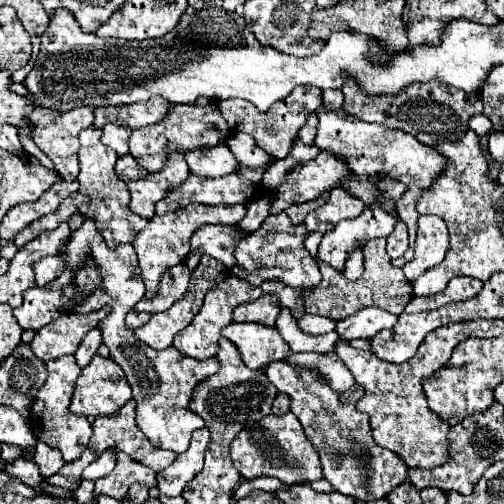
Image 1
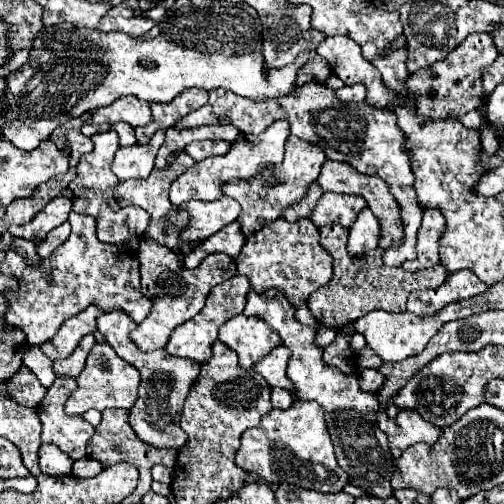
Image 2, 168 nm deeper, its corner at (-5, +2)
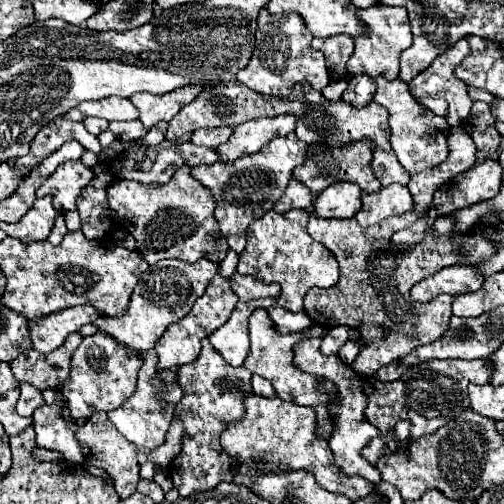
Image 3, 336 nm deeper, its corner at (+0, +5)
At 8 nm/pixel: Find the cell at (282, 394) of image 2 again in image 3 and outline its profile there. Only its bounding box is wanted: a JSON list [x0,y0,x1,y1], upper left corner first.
[251,375,275,397]

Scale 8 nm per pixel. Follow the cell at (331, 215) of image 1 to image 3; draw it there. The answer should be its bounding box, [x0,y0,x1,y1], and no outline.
[315,181,361,219]

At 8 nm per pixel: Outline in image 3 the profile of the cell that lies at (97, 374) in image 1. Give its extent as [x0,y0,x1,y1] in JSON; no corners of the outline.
[61,331,141,419]

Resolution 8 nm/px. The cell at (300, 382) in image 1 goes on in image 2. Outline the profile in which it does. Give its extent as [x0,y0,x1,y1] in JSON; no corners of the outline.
[244,288,392,498]

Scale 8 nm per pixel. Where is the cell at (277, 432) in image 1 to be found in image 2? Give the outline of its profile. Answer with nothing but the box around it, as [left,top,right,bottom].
[236,400,348,492]

